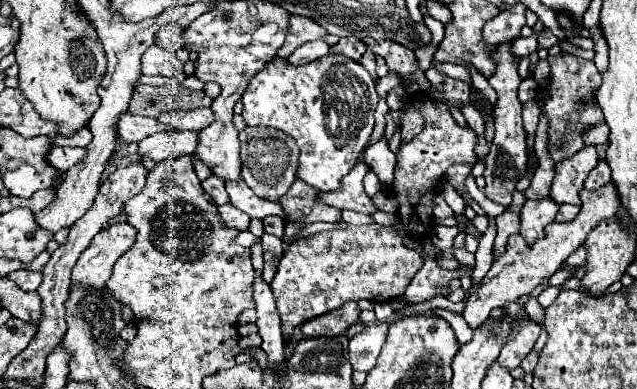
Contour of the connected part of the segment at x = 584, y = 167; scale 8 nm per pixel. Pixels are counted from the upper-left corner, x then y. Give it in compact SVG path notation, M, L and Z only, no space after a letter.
M588 146L574 154L572 158L556 164L556 178L550 188L550 198L558 204L569 203L581 205L578 192L582 190L582 184L586 176L596 168L598 164L598 152L594 146Z

